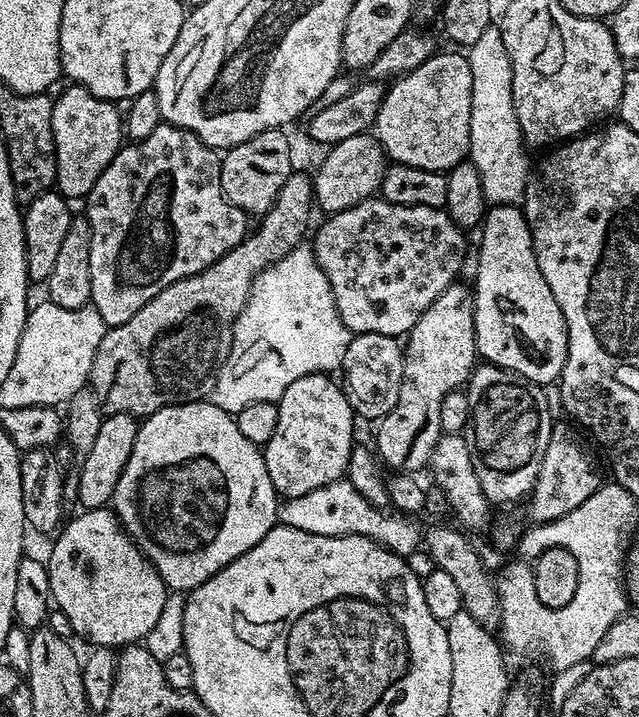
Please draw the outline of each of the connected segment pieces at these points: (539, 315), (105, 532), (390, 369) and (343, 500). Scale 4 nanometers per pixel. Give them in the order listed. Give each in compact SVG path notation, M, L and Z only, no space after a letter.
M515 204L489 207L478 235L480 257L472 298L477 357L531 384L555 385L566 362L568 331L562 310L558 310L558 302L554 302L554 294L538 270L532 231L523 211Z
M111 507L89 508L79 514L59 529L60 540L53 542L52 553L46 556L52 604L70 618L73 633L89 636L93 645L116 650L143 641L161 616L170 589L128 537Z
M362 332L353 335L344 355L342 365L342 387L344 397L350 402L357 417L365 416L368 420L379 422L386 414L394 410L398 402L398 390L402 390L404 381L404 349L401 341L386 334Z
M346 478L318 486L318 490L310 490L310 494L287 497L281 504L284 505L278 508L279 523L294 530L323 536L365 536L384 548L399 549L401 517L366 502L366 498L362 498Z

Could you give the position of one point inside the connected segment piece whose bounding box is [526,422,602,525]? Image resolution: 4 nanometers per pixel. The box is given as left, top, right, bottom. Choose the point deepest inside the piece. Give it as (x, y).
(567, 478)

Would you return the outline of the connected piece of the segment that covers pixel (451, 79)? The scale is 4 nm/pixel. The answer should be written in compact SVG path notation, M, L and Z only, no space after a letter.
M437 51L418 70L399 77L385 91L384 101L376 115L374 135L384 147L384 155L393 164L414 166L418 170L434 170L448 173L454 166L465 163L470 146L470 102L472 101L472 79L468 57L463 51Z

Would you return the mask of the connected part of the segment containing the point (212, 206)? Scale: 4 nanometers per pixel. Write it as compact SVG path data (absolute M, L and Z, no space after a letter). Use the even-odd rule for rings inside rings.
M161 122L145 140L128 142L102 170L86 198L90 226L90 301L105 325L130 322L150 298L166 286L206 270L249 235L249 213L224 197L217 149L206 146L192 132Z

